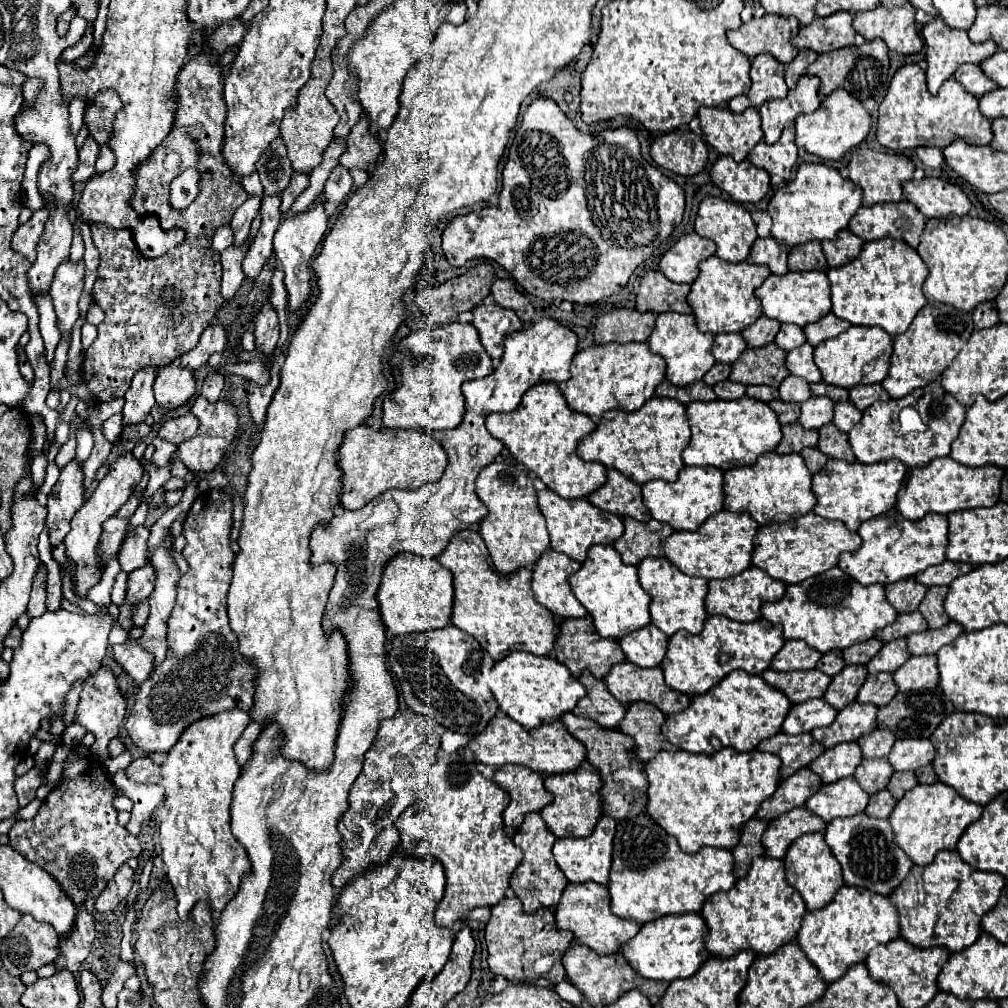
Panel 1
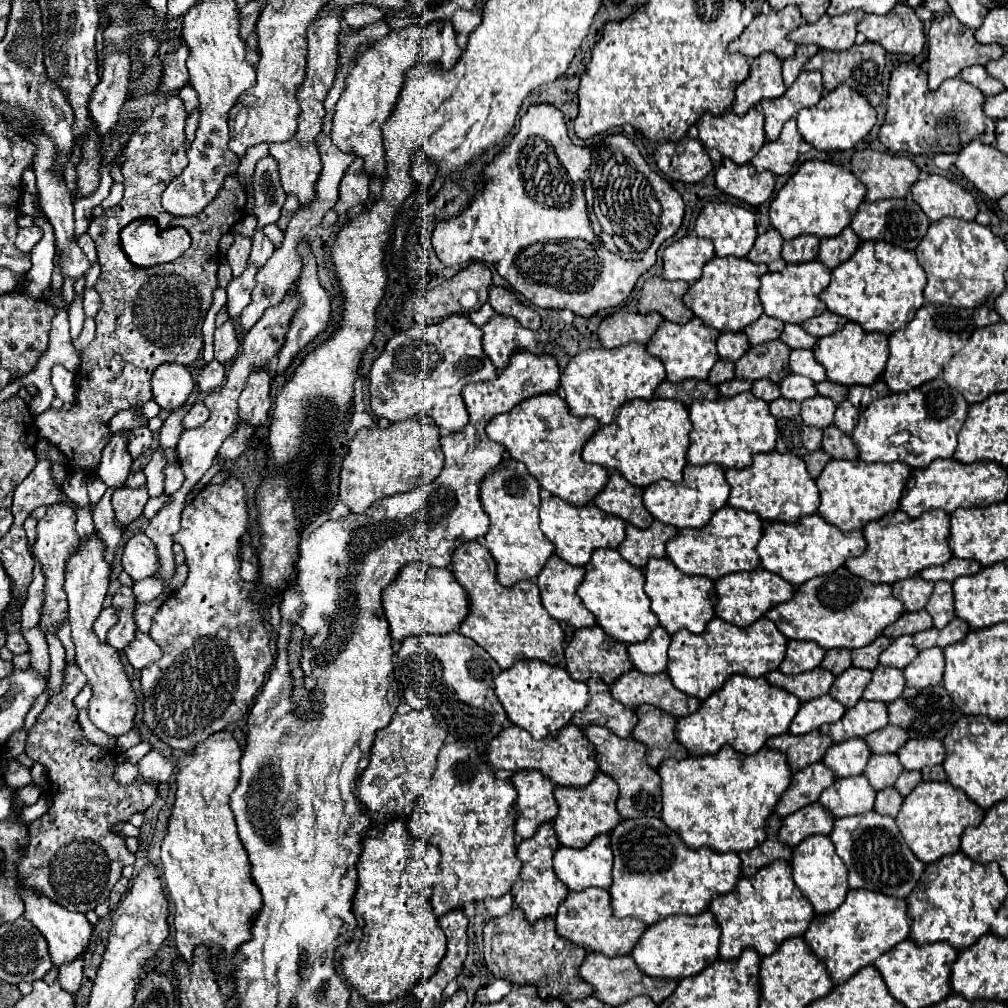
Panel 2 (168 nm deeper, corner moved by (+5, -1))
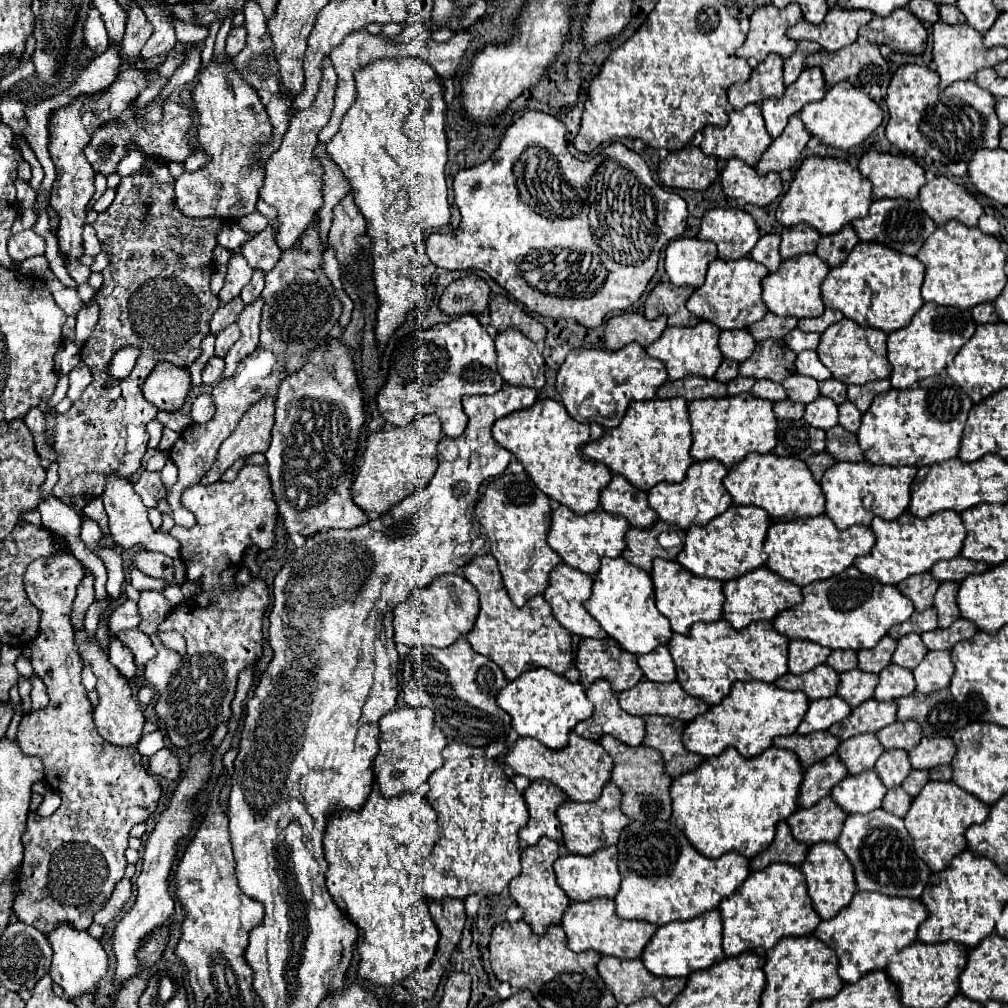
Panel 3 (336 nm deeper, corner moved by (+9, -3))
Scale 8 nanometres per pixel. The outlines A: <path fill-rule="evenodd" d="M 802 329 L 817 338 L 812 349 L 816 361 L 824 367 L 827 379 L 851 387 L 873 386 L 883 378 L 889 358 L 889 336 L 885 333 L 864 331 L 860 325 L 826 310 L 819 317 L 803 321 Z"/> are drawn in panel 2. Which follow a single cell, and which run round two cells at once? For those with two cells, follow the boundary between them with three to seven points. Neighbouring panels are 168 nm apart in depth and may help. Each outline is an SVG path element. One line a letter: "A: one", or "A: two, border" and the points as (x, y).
A: two, border (847, 321), (840, 330), (817, 338)

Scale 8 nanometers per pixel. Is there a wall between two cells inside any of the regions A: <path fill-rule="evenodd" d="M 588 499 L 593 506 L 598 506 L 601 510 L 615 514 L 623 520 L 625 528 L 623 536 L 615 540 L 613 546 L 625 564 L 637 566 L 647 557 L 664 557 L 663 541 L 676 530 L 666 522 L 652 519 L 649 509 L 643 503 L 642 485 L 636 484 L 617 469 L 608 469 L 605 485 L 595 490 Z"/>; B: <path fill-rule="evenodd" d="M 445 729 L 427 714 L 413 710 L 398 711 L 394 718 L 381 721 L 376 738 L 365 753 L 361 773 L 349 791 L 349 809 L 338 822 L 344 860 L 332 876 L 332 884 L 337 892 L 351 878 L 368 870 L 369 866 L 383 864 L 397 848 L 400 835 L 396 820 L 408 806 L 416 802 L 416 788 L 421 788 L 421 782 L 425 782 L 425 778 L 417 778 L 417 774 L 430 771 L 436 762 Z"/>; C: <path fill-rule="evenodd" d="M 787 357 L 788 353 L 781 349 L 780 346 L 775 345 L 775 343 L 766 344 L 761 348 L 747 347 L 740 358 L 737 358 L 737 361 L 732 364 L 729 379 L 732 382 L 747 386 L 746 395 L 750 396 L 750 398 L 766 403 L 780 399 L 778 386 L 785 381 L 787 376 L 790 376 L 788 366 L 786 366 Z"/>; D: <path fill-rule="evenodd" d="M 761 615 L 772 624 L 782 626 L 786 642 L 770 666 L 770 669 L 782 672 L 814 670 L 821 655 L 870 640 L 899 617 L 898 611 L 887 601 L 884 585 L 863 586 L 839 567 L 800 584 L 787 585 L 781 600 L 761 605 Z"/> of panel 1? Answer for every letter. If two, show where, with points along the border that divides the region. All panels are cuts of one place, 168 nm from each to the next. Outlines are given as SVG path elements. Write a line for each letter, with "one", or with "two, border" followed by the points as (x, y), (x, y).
A: two, border (622, 519), (626, 516), (639, 521), (652, 519)
B: one
C: two, border (747, 386), (749, 384), (766, 384), (777, 388)
D: two, border (786, 641), (788, 639), (804, 640), (821, 654)

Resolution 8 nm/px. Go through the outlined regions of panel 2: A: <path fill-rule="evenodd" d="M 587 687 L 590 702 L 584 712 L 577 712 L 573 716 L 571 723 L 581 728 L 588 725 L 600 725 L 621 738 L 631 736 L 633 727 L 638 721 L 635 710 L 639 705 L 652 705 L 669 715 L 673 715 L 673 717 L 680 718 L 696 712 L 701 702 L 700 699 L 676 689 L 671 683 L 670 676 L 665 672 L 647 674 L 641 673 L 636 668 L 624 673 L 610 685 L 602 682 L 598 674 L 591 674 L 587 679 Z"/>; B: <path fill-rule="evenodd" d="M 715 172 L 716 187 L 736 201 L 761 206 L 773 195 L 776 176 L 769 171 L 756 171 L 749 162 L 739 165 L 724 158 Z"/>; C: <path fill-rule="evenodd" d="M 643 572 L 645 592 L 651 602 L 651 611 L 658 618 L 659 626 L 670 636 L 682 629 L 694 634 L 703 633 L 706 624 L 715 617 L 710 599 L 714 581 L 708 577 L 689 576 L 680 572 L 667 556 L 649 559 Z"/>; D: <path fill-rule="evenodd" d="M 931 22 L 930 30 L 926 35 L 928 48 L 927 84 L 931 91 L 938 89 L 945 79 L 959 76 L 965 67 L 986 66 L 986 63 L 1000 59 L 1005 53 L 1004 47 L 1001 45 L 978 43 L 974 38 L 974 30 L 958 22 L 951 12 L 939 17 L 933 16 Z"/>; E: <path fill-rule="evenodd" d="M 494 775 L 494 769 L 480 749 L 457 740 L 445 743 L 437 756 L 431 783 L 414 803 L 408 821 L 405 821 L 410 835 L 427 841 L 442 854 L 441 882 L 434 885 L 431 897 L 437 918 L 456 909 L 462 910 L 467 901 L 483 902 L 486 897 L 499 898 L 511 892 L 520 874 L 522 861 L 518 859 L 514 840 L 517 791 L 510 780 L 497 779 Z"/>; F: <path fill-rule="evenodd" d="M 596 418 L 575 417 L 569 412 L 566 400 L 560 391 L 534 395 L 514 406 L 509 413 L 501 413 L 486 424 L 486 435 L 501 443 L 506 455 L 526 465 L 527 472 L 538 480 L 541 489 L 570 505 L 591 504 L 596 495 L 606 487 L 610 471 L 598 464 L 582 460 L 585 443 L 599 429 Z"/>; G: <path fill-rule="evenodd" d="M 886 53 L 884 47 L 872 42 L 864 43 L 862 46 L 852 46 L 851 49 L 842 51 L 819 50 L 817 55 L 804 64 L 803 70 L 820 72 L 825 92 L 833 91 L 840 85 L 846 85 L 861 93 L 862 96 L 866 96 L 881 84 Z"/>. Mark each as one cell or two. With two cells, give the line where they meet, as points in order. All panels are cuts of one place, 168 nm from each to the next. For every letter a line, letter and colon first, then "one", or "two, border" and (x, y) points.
A: two, border (609, 685), (608, 689), (611, 696), (634, 710)
B: one
C: one
D: one
E: one
F: one
G: one

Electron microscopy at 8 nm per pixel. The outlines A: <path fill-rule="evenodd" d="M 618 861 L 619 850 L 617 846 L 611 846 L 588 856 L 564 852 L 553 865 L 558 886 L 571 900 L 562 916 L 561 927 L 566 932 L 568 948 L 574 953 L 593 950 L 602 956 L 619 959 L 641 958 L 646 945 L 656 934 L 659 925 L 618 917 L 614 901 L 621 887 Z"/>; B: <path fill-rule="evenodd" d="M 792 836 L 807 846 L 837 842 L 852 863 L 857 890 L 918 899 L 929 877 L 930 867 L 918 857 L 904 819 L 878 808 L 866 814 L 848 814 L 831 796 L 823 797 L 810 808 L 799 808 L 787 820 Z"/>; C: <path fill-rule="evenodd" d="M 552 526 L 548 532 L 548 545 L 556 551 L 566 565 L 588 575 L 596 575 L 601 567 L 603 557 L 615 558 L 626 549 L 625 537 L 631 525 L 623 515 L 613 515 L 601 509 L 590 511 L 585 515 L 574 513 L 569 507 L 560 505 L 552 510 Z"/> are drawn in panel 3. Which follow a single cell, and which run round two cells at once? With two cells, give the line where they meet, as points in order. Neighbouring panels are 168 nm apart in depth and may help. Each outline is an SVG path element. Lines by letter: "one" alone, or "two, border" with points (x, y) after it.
A: two, border (613, 898), (597, 897), (571, 902)
B: two, border (849, 814), (843, 822), (841, 831), (836, 839), (837, 841)
C: one

